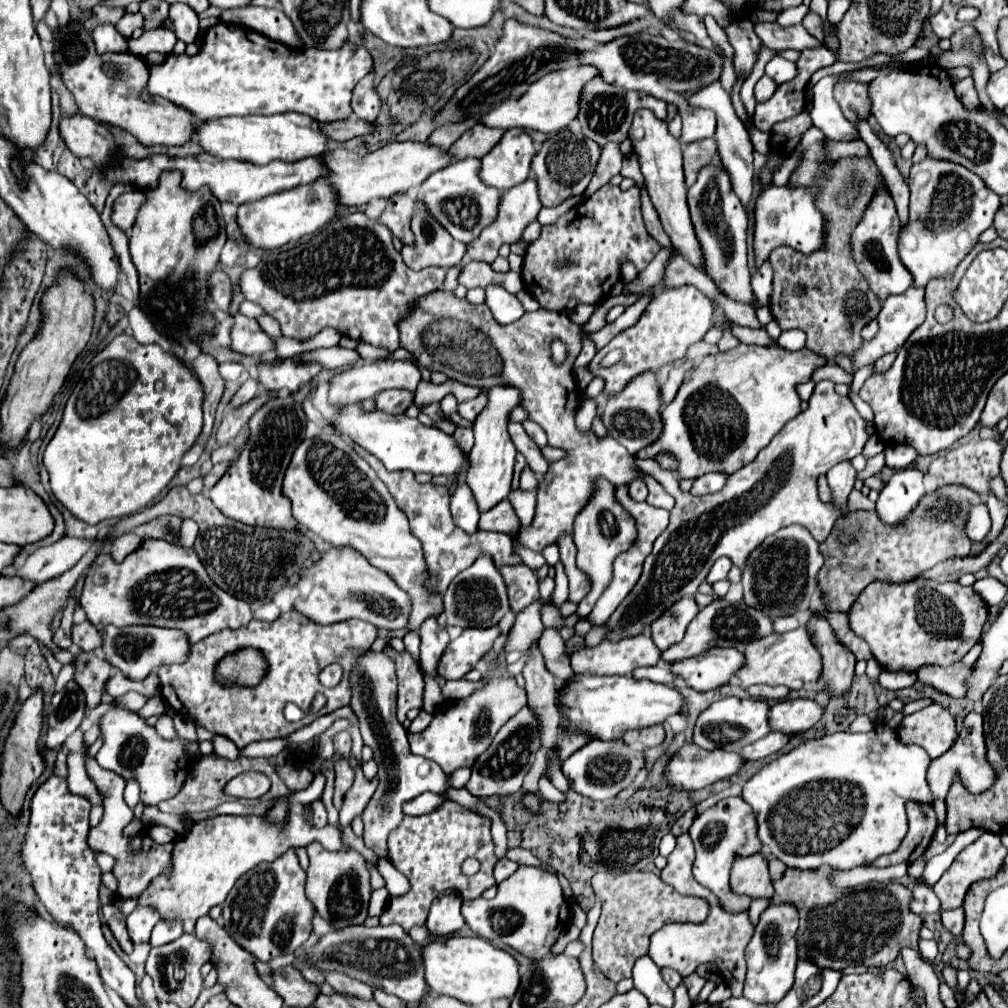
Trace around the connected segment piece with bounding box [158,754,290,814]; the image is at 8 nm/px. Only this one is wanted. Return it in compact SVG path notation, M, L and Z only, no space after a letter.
M212 754L212 756L202 756L200 760L196 760L196 764L192 766L192 772L190 772L190 776L188 776L188 780L184 782L184 788L182 788L172 800L160 802L158 808L160 808L162 812L176 812L176 814L186 814L186 812L190 814L190 812L206 812L206 810L212 810L212 808L216 808L218 804L230 800L230 798L224 796L224 792L222 792L224 784L226 784L230 778L234 778L234 776L238 776L238 774L242 774L242 772L248 772L248 770L260 770L260 772L264 772L264 774L270 778L270 782L272 782L272 788L270 788L268 794L262 798L262 802L272 800L272 798L276 798L276 796L280 796L280 794L288 794L288 792L290 792L290 790L284 786L284 782L278 780L278 776L276 776L272 764L266 762L264 758L224 760L224 758Z

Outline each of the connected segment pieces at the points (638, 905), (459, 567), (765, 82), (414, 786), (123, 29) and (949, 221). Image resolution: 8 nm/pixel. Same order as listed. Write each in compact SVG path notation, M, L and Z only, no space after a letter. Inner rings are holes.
M598 872L592 878L592 888L602 902L602 914L592 940L592 956L604 976L614 982L630 978L634 962L648 952L650 936L660 926L668 922L704 922L708 916L706 900L678 894L652 872Z
M354 444L354 450L358 456L362 456L374 468L378 478L386 484L386 488L398 502L400 510L410 518L410 530L422 542L424 558L426 558L428 570L430 570L430 580L428 580L430 590L444 592L444 588L448 588L448 584L454 580L454 576L460 574L464 568L468 568L468 564L472 564L472 560L476 560L476 556L480 556L480 552L488 552L488 556L492 556L492 560L498 568L506 566L506 564L522 562L512 552L512 538L508 534L478 532L476 536L468 536L466 532L460 532L460 528L456 528L456 524L452 524L452 514L450 514L450 506L448 506L448 486L418 484L414 480L412 472L388 472L384 468L384 464L380 464L380 460L376 460L376 456L372 456L370 452L364 452L364 448Z
M762 76L762 78L756 82L756 88L754 88L756 102L764 102L764 100L768 100L768 98L774 94L776 88L778 88L778 86L776 86L768 76Z
M366 652L358 666L352 672L352 710L358 714L360 720L360 732L364 738L364 744L368 744L374 750L374 760L378 762L378 778L380 784L376 788L376 794L372 796L370 804L366 806L362 820L364 820L364 844L374 850L378 856L386 858L386 838L392 828L396 828L402 820L402 804L406 800L416 798L422 792L444 792L450 788L448 780L450 776L442 772L438 764L432 760L420 758L410 752L410 746L402 736L406 736L404 726L396 720L396 672L394 662L378 652L370 654Z
M140 12L136 14L124 14L124 16L116 24L116 30L124 36L124 38L132 38L132 32L138 27L142 27L144 18Z
M924 158L912 166L908 186L912 220L900 230L898 252L918 288L926 286L930 278L952 272L972 246L976 246L980 234L992 226L992 218L1000 208L1000 196L990 192L974 172L934 158Z

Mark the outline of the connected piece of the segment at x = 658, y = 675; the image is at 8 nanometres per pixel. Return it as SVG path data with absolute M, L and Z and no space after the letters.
M656 664L650 668L636 668L634 678L648 678L654 682L662 682L666 686L674 686L678 682L678 676L674 676L666 664Z

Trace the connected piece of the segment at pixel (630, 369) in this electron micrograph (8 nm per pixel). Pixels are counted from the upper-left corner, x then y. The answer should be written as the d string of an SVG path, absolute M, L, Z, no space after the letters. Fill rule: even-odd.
M680 286L680 288L670 288L664 290L662 294L654 296L652 302L646 306L644 314L640 320L614 336L610 344L600 350L594 360L590 362L590 372L594 376L600 376L606 380L606 394L616 394L620 392L634 376L646 372L646 370L656 370L660 366L666 366L668 362L680 360L686 352L686 348L698 340L704 338L708 328L712 326L712 316L714 316L714 304L708 296L704 296L696 286ZM610 350L622 350L622 360L614 366L600 366L602 358Z

